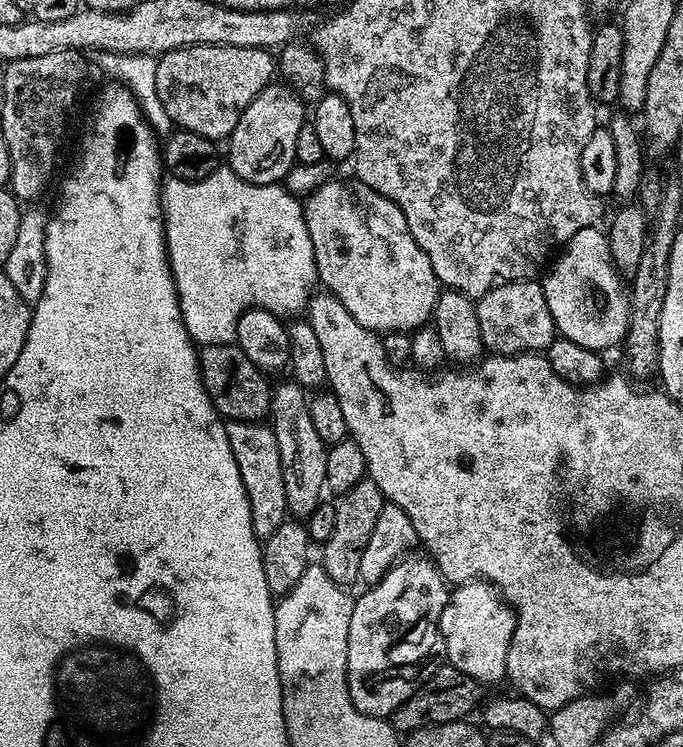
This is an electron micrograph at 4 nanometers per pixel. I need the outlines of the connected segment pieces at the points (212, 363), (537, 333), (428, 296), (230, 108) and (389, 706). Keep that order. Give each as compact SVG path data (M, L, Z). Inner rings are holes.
M205 344L199 349L200 373L204 378L206 390L212 395L212 405L220 411L220 415L228 420L254 420L263 421L268 416L272 402L273 385L268 384L269 377L246 358L246 354L239 344Z
M539 279L512 280L491 288L476 300L478 326L482 329L482 342L489 353L498 356L540 354L547 349L558 333L546 306L546 294Z
M337 178L326 182L304 201L306 230L310 230L310 242L314 242L316 275L319 283L350 310L350 314L362 326L377 334L407 332L423 328L431 321L436 300L442 285L434 274L430 258L414 242L408 233L406 218L392 200L387 200L370 186L355 178Z
M199 44L163 53L156 62L158 98L177 129L193 131L215 142L227 141L238 118L262 89L273 83L278 64L266 48Z
M409 555L403 560L396 561L386 575L384 575L377 584L365 587L364 593L359 597L355 597L352 605L352 613L350 614L350 634L348 635L348 653L346 654L346 666L348 667L348 689L350 690L350 698L354 702L354 706L358 706L358 710L367 716L379 716L381 718L391 717L393 712L398 710L398 706L402 706L402 702L406 702L417 692L424 683L438 669L445 667L446 664L446 642L440 633L440 615L442 610L448 605L450 595L450 585L444 576L436 568L436 564L431 558L425 558L423 555Z

